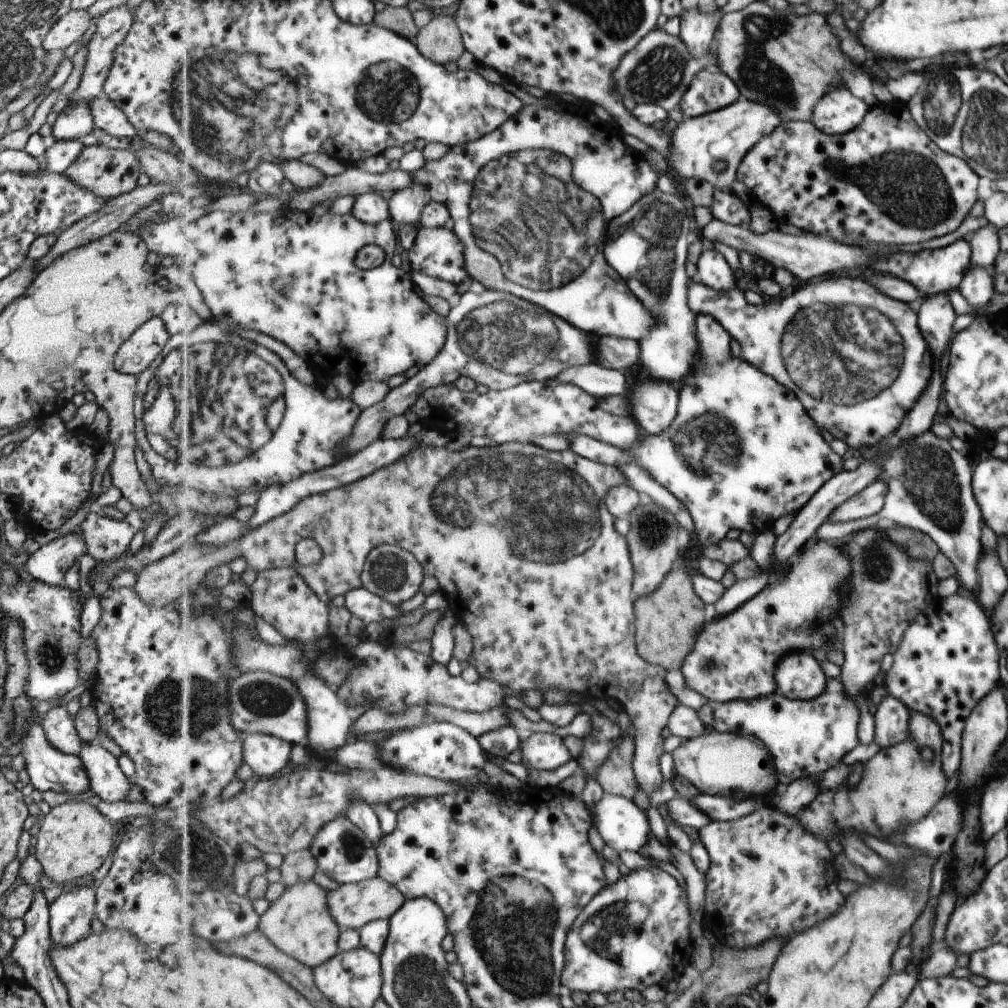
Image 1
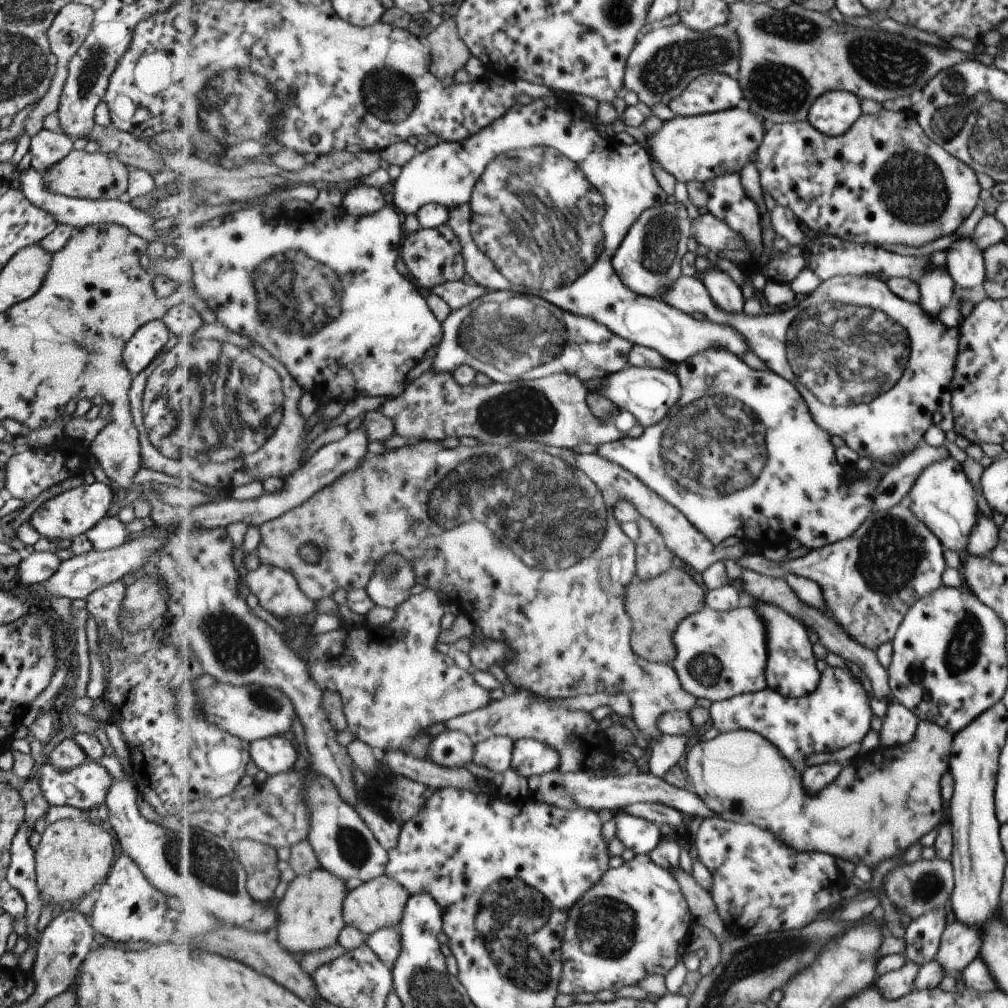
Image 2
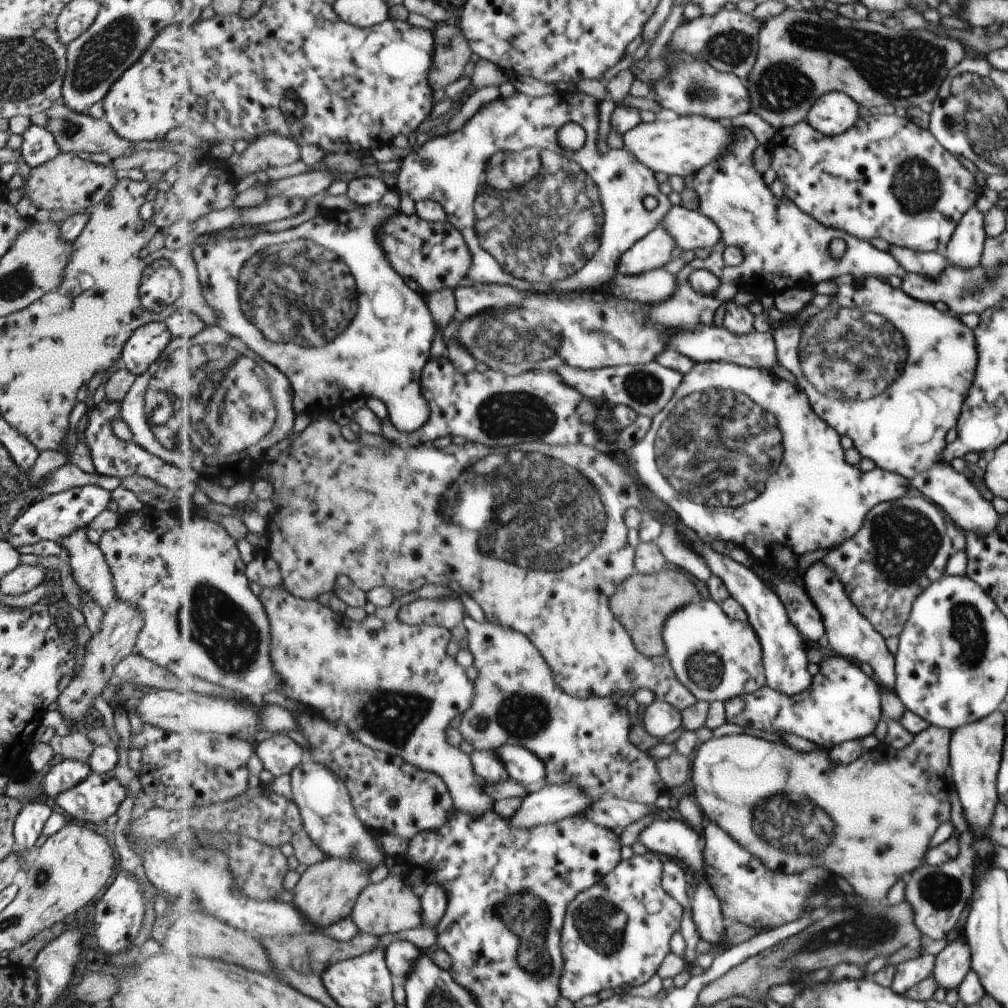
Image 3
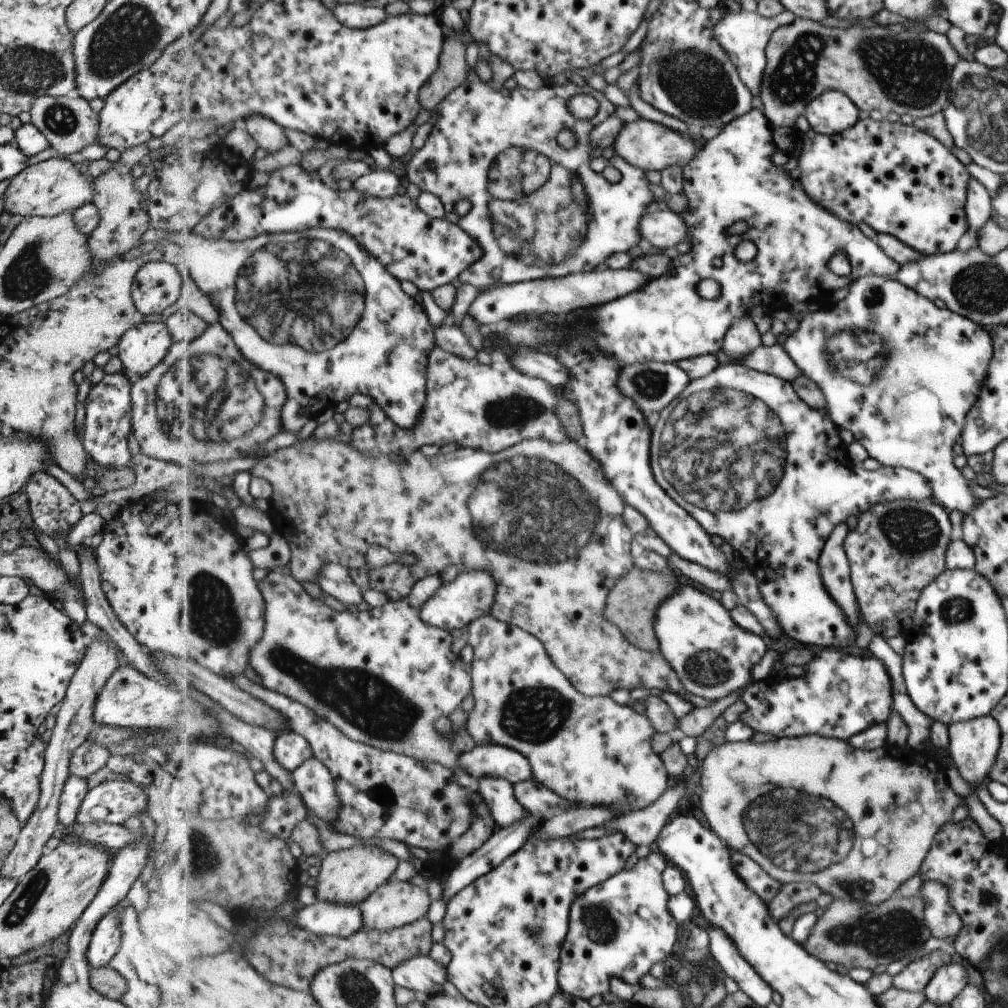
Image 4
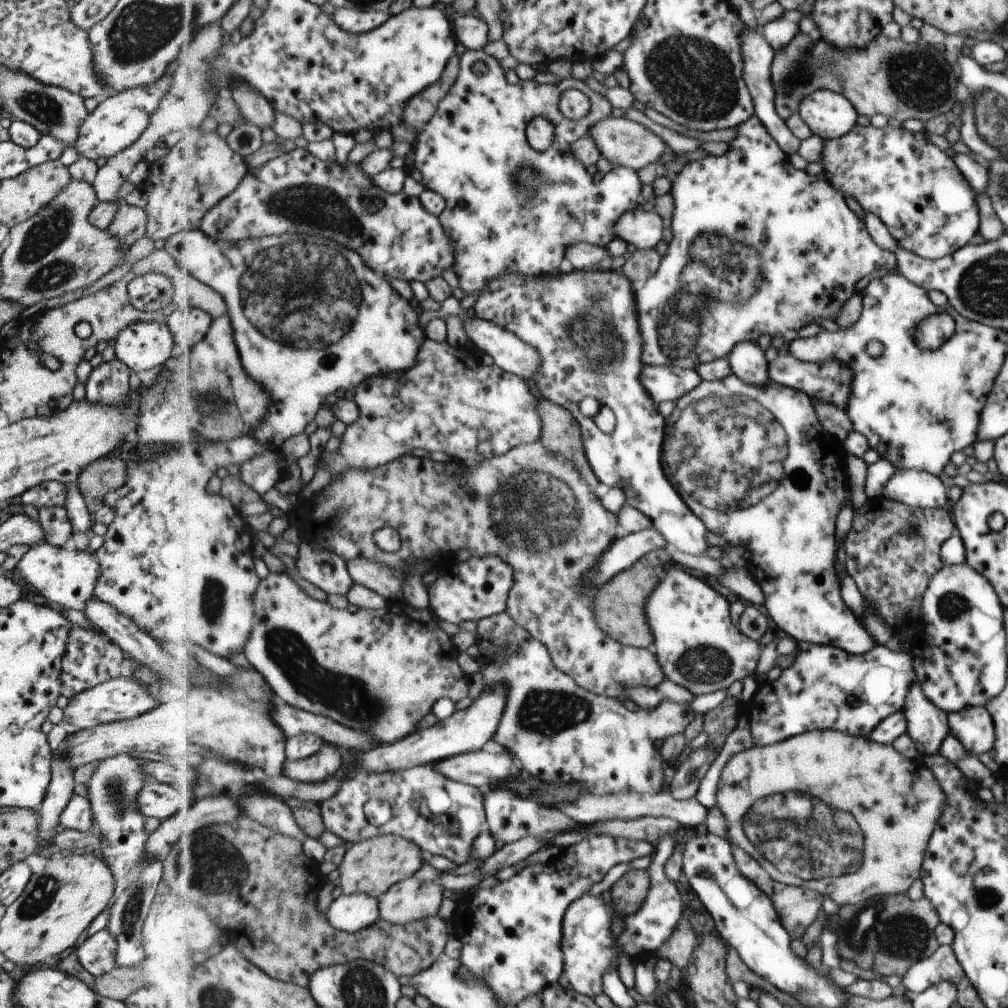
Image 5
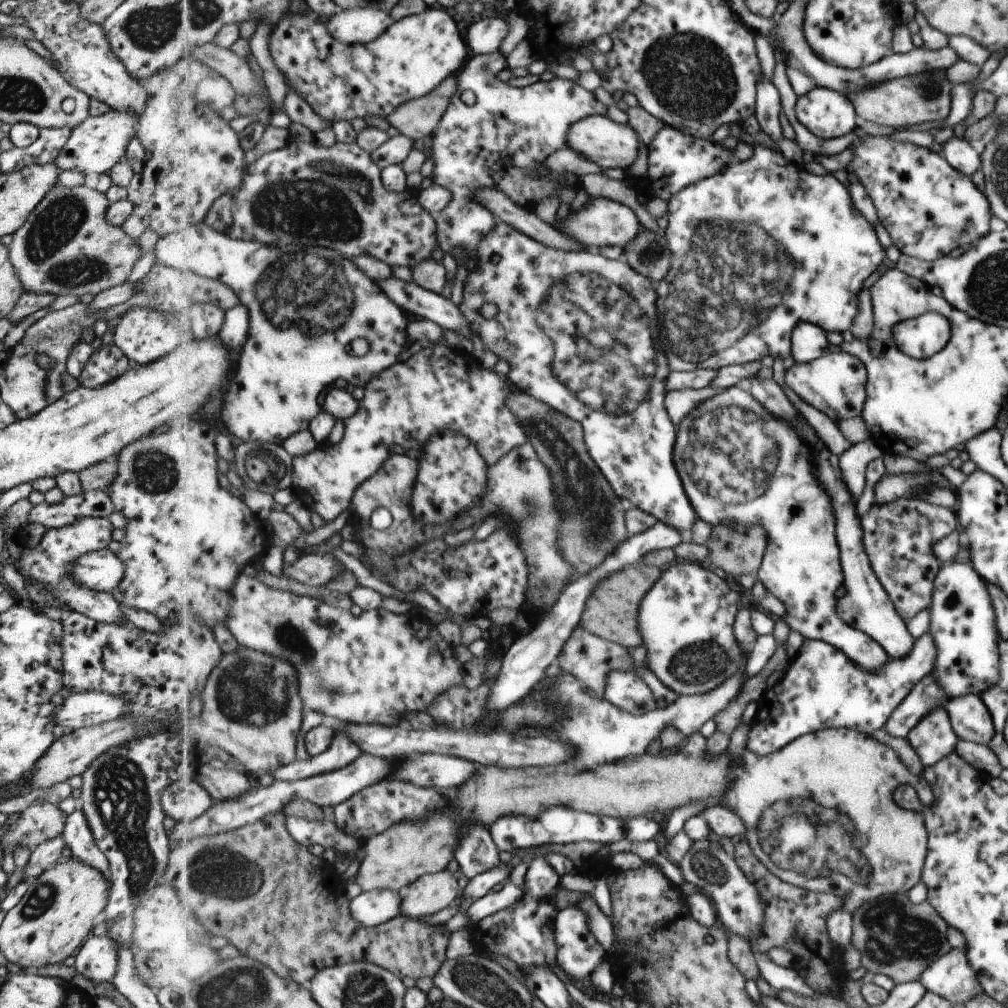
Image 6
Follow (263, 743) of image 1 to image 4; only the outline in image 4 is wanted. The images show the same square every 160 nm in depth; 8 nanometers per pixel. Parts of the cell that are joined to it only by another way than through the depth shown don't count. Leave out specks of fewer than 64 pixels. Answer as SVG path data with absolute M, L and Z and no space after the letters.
M291 730L278 736L274 755L284 769L293 772L314 756L314 750L306 736Z

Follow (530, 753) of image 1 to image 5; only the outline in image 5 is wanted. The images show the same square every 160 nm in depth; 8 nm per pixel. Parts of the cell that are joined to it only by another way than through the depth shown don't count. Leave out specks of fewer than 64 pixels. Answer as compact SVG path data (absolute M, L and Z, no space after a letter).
M493 739L485 743L483 750L469 751L467 754L459 754L446 758L433 764L443 776L449 776L457 782L473 784L477 788L489 788L489 784L503 782L515 774L519 774L519 768L515 766L515 760L503 745Z

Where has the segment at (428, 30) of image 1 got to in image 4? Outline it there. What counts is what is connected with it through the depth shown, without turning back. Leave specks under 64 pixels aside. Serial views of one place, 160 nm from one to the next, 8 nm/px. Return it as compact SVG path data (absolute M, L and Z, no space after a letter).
M448 31L440 67L420 90L420 103L423 109L434 112L443 99L468 77L470 64L466 52L468 42L463 35Z

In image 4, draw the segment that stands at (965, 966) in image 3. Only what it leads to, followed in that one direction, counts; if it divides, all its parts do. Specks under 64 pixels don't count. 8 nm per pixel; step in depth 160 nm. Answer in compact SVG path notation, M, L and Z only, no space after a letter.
M962 964L943 965L930 976L923 987L924 1000L934 1005L951 1004L967 986L967 974Z

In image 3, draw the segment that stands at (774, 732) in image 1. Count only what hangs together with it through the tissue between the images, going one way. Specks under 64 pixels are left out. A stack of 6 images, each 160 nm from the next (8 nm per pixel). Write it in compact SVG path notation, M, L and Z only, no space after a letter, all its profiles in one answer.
M825 655L818 665L818 673L814 675L810 687L799 694L779 694L767 684L757 692L735 697L725 703L727 722L772 731L779 736L793 733L829 751L842 742L860 740L872 734L882 715L879 684L841 655Z

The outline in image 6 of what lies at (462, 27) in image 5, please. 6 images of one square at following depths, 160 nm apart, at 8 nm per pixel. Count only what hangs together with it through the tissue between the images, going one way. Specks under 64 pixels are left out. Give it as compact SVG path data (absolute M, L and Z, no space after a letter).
M483 18L467 25L467 39L475 54L492 55L499 53L503 40L509 34L509 22L504 18Z

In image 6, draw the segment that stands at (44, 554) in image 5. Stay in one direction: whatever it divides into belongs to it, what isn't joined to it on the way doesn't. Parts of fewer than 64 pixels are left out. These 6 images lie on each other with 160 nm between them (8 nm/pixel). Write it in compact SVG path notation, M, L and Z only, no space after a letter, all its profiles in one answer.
M101 549L76 559L70 573L83 586L110 593L122 578L124 566L115 553Z

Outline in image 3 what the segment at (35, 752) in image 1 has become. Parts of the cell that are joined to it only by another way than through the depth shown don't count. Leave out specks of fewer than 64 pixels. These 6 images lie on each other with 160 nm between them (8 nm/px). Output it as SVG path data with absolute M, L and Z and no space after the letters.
M90 774L73 788L53 798L55 809L81 822L104 822L126 795L126 788L107 775Z

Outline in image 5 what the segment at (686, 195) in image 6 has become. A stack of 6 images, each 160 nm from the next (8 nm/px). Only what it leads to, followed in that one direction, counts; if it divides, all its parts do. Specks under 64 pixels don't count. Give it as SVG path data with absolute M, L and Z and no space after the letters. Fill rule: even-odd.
M756 114L735 129L736 136L729 143L727 152L720 156L709 154L701 160L685 164L676 179L671 183L670 193L673 195L675 203L675 212L669 223L672 229L672 239L668 243L668 251L657 274L646 280L642 289L637 290L637 304L641 308L641 328L645 328L645 342L647 342L643 360L647 366L680 366L684 369L696 369L700 364L712 363L717 359L727 359L740 343L757 342L763 334L768 334L771 338L780 336L785 342L793 342L801 328L805 328L805 326L809 326L809 324L813 324L821 318L829 318L830 320L833 318L835 320L841 312L845 312L845 300L849 300L853 284L857 280L861 280L865 274L869 274L878 268L885 268L888 273L891 273L895 268L893 253L887 249L882 249L872 239L864 221L847 208L842 190L832 185L826 174L812 175L803 169L795 168L789 162L788 154L772 137L772 133L769 132L769 129ZM719 232L725 232L731 240L733 240L733 234L735 234L735 242L743 242L747 248L741 248L741 244L721 244L721 239L724 239L724 243L729 243L729 241L724 236L717 240ZM753 248L759 250L761 256L765 256L769 260L769 288L763 288L759 284L763 266L761 266L759 254Z

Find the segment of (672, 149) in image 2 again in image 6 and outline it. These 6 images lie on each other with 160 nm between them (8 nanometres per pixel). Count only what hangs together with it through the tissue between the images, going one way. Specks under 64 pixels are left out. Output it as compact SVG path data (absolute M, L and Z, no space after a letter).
M591 115L572 124L566 146L575 149L582 157L598 164L602 169L627 168L635 162L639 152L638 132L628 125L617 124L606 115Z

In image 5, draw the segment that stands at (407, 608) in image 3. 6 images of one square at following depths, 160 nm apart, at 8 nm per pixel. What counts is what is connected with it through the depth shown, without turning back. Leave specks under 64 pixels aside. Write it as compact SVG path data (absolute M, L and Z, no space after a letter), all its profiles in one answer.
M497 555L471 556L453 566L452 572L437 577L428 586L430 608L441 621L461 624L465 620L479 622L485 617L507 610L508 598L515 584L514 568Z

